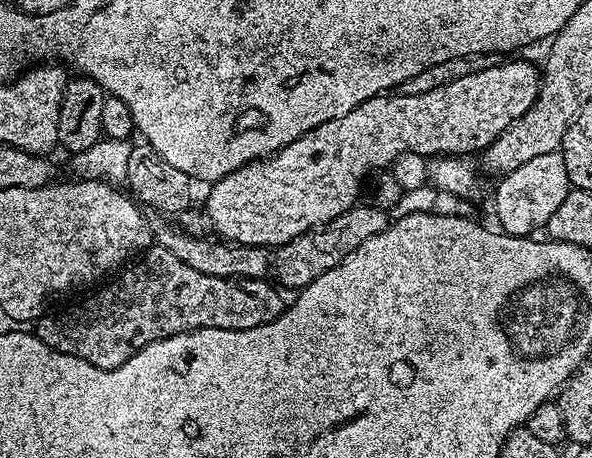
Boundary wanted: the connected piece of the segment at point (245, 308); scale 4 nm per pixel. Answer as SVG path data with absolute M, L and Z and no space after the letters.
M158 246L146 249L145 254L140 255L134 263L127 267L124 267L114 277L116 280L112 284L104 283L102 285L104 288L100 292L95 292L92 296L87 296L84 300L79 300L76 304L61 309L60 312L48 311L40 316L33 324L35 335L41 342L45 342L45 346L81 358L108 372L129 362L129 358L133 358L133 354L137 354L142 348L158 340L202 328L249 330L253 326L273 322L281 315L285 307L285 300L279 297L280 289L274 283L267 284L266 279L243 280L201 274L200 271L185 266L169 250Z

